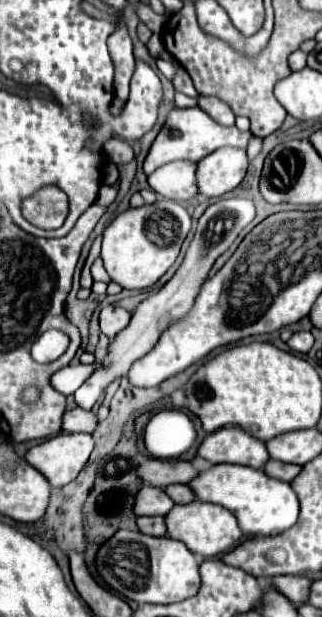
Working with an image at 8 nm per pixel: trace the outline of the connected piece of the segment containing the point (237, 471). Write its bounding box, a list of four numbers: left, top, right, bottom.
[190,464,300,536]

